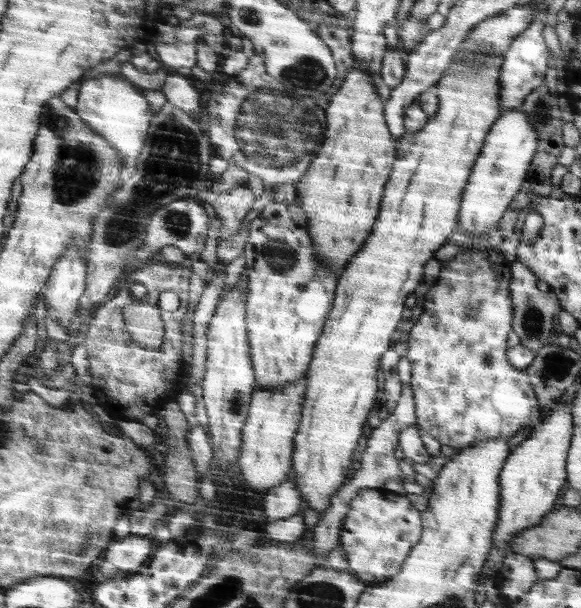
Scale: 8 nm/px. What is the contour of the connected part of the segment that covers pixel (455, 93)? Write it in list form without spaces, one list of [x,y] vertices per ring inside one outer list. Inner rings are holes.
[[[461,51],[455,54],[453,61],[449,64],[443,77],[436,83],[434,90],[439,99],[439,106],[436,115],[429,118],[427,125],[422,130],[416,133],[404,134],[402,137],[395,139],[398,144],[398,157],[391,169],[390,181],[387,182],[386,190],[384,191],[383,208],[380,210],[379,219],[376,220],[375,226],[372,227],[372,233],[368,236],[362,250],[350,259],[346,264],[344,272],[342,273],[338,285],[335,287],[335,303],[332,306],[330,316],[327,318],[326,327],[324,327],[323,334],[319,338],[318,345],[315,346],[314,357],[312,358],[310,369],[307,371],[308,376],[308,399],[304,403],[304,423],[299,423],[300,435],[296,436],[296,467],[291,467],[294,470],[293,478],[295,479],[296,487],[301,495],[301,505],[303,510],[306,508],[315,509],[319,515],[323,515],[329,505],[331,505],[332,497],[344,486],[348,481],[348,473],[350,473],[350,465],[352,465],[352,451],[356,449],[356,443],[362,435],[362,427],[368,419],[370,407],[374,405],[374,397],[378,393],[376,387],[376,375],[380,369],[383,354],[386,349],[390,347],[392,341],[392,333],[396,331],[396,323],[402,319],[404,313],[404,301],[406,297],[416,289],[420,279],[422,279],[422,267],[426,267],[426,261],[430,262],[434,251],[438,247],[442,247],[446,243],[446,239],[450,237],[456,221],[458,221],[458,213],[460,213],[460,203],[462,203],[462,195],[469,180],[470,172],[474,169],[475,161],[480,155],[484,140],[490,131],[494,122],[500,116],[500,86],[499,86],[499,71],[503,65],[502,53],[491,53],[491,51],[471,51],[469,55],[463,55]]]

